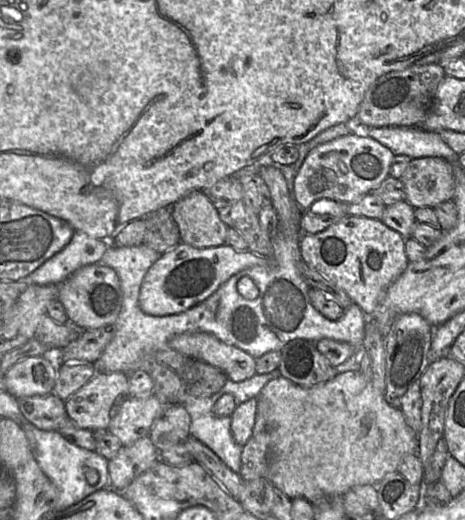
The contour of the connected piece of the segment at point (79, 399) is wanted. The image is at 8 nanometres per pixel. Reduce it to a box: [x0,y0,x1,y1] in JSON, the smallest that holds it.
[64,373,129,432]

